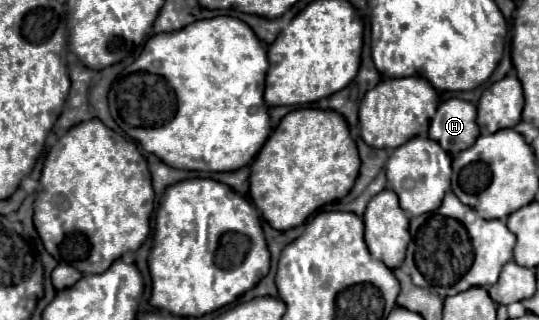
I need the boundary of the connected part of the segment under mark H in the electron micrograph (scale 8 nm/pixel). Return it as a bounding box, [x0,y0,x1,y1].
[428,98,479,156]

